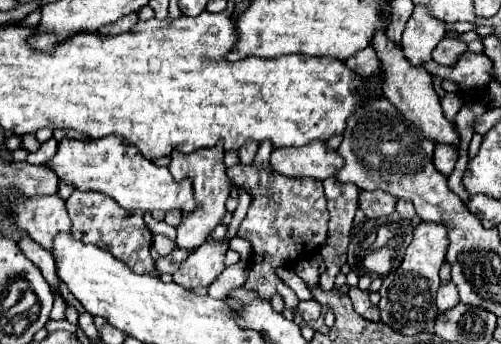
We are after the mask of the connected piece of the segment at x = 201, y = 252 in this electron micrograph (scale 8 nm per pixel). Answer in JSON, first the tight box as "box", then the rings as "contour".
{"box":[174,240,228,290],"contour":[[[208,240],[206,244],[198,246],[174,272],[174,282],[186,290],[194,288],[208,288],[218,274],[226,268],[224,254],[228,250],[226,240]]]}

